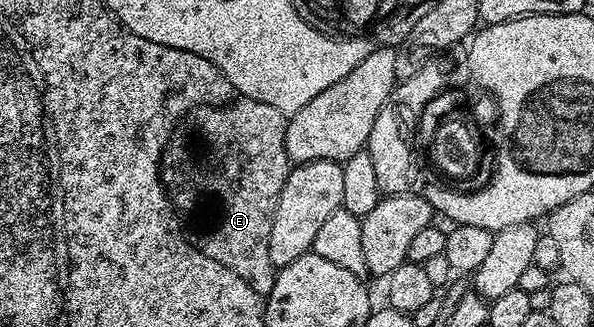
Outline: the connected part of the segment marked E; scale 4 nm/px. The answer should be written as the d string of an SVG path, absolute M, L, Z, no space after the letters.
M242 97L218 107L197 107L194 111L187 112L179 120L175 130L171 133L171 140L168 141L163 149L161 160L161 178L164 188L176 212L180 216L187 215L188 224L186 223L186 226L189 228L189 235L195 244L195 248L203 253L205 257L211 257L213 261L217 261L217 265L225 265L225 269L233 269L233 273L237 273L237 277L241 277L258 295L264 297L273 289L273 281L277 274L277 268L275 268L273 261L269 257L269 229L273 225L273 213L277 209L281 189L285 189L285 181L289 177L293 166L291 158L287 155L287 150L285 149L287 121L288 116L282 115L277 109L273 109L273 105L265 105L261 101L253 101Z

